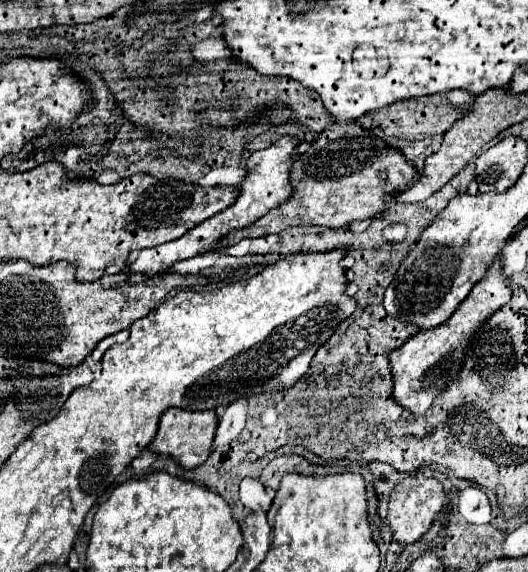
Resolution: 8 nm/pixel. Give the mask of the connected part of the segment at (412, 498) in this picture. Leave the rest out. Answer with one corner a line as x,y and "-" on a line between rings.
424,475
408,477
394,487
388,499
388,525
392,531
392,539
400,545
410,545
422,539
422,535
432,527
436,515
442,511
446,503
446,493
438,479
426,479

